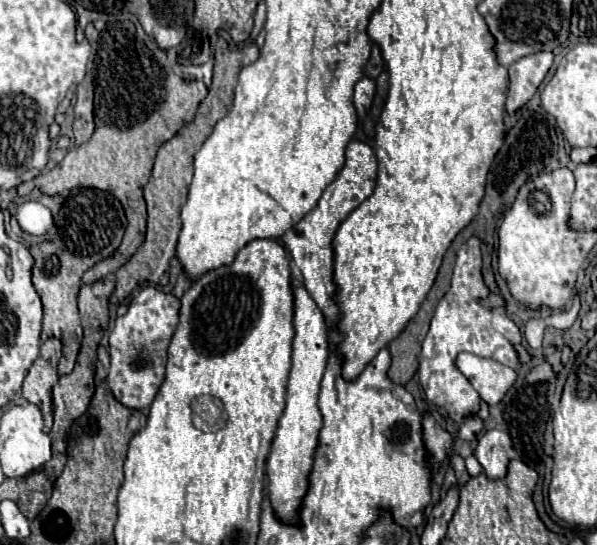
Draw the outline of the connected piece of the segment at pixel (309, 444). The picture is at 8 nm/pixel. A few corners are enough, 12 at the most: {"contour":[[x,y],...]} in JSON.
{"contour":[[295,279],[287,403],[267,457],[277,517],[299,523],[329,359],[321,309]]}

